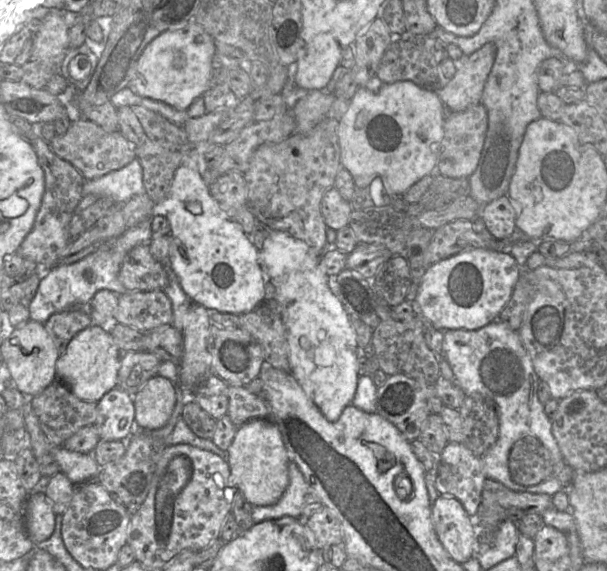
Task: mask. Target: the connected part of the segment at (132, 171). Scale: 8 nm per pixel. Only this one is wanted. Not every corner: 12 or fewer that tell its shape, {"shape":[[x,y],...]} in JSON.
{"shape":[[136,157],[123,167],[86,180],[82,196],[122,204],[144,193]]}

